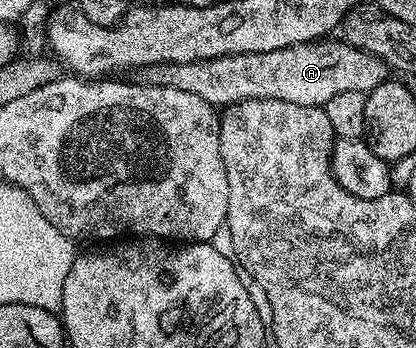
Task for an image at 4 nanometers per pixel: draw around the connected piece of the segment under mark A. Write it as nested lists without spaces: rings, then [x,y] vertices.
[[[332,40],[303,42],[290,48],[278,48],[274,52],[250,52],[149,66],[143,71],[142,78],[145,83],[154,86],[194,92],[194,96],[202,96],[202,100],[217,108],[226,108],[234,102],[245,102],[251,98],[273,98],[286,100],[290,104],[324,107],[326,100],[330,100],[330,96],[338,96],[338,92],[367,94],[378,88],[378,84],[389,81],[390,68],[380,58],[343,40],[328,41]]]

